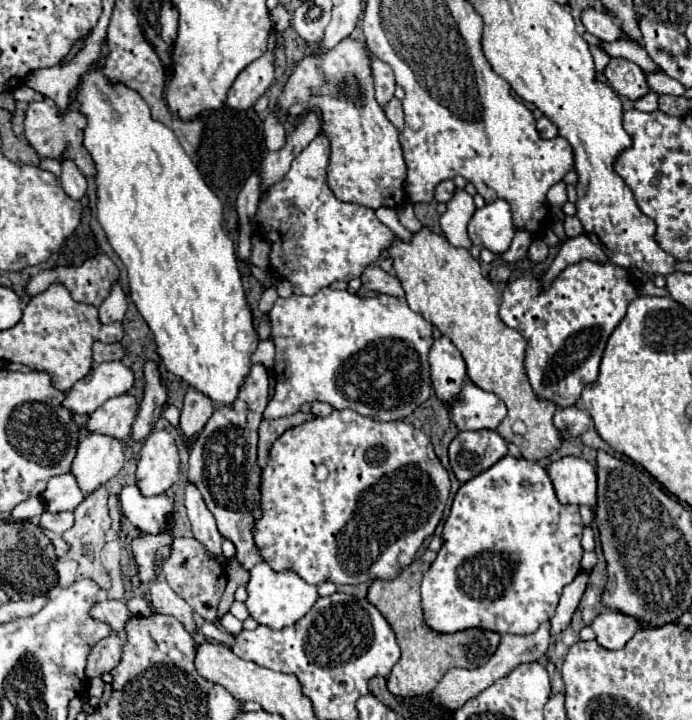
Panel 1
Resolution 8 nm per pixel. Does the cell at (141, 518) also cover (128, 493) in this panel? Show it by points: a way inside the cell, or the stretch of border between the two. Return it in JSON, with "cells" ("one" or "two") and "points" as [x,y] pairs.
{"cells":"one","points":[[135,506]]}

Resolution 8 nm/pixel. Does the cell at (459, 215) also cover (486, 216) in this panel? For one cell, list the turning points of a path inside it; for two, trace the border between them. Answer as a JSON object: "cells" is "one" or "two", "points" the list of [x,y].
{"cells":"two","points":[[472,245],[468,234],[468,224],[471,220],[471,217],[473,217],[473,215],[475,214],[476,208]]}

